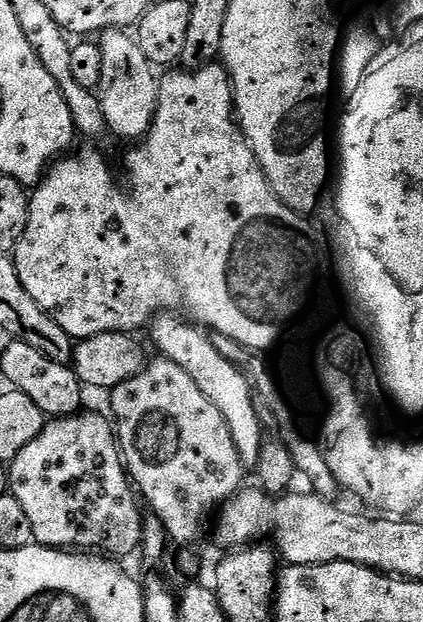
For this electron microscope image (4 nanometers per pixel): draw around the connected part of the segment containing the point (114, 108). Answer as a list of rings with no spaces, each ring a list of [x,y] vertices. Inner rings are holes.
[[[115,28],[101,35],[102,75],[96,87],[100,108],[103,109],[107,131],[118,138],[142,140],[153,124],[157,110],[159,75],[156,68],[144,56],[137,41],[129,33]]]

